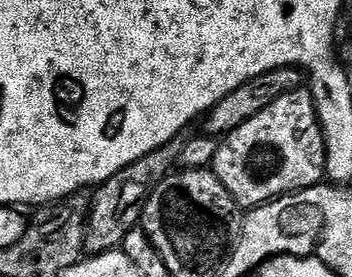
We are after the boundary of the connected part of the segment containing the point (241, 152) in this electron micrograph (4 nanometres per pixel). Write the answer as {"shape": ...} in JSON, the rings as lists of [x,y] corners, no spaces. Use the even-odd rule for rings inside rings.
{"shape":[[[305,87],[296,89],[283,95],[283,99],[275,99],[275,103],[259,111],[255,119],[247,119],[243,127],[231,131],[218,144],[211,168],[214,175],[223,183],[223,187],[231,191],[233,198],[242,207],[263,205],[267,201],[277,200],[278,197],[322,184],[325,177],[325,144],[321,122],[317,119],[313,94]]]}

